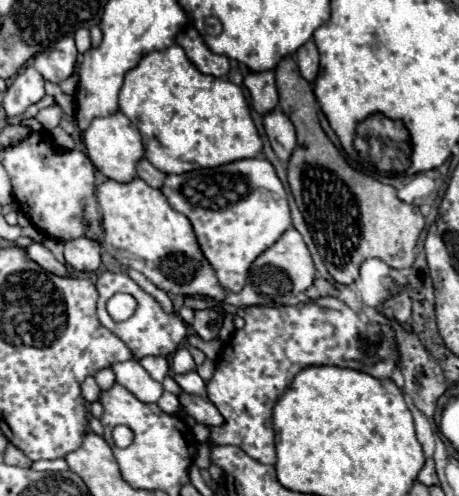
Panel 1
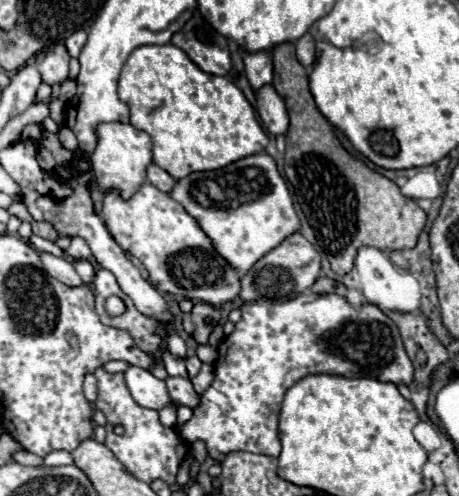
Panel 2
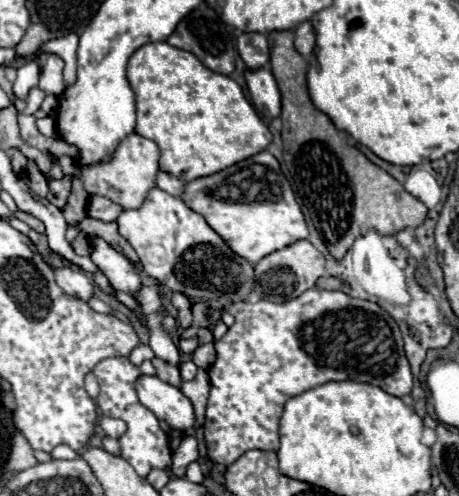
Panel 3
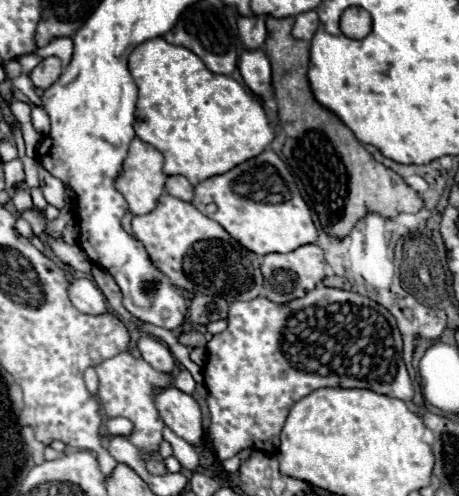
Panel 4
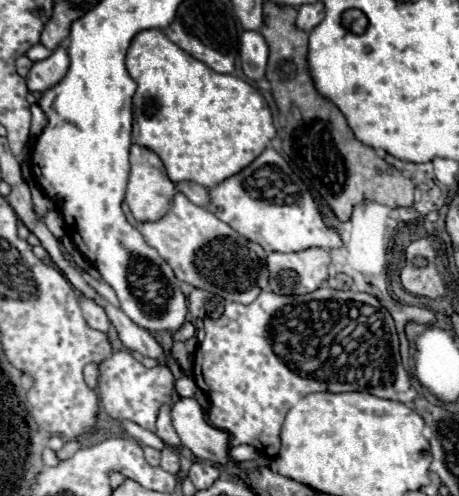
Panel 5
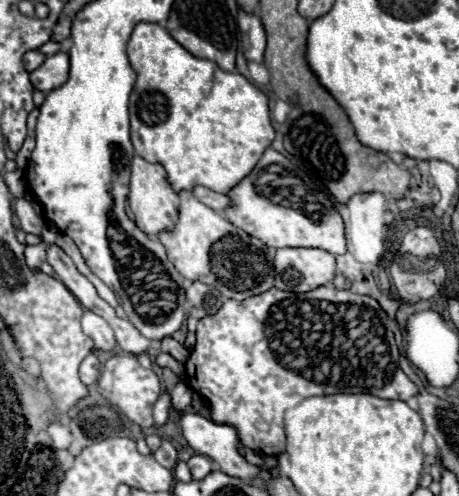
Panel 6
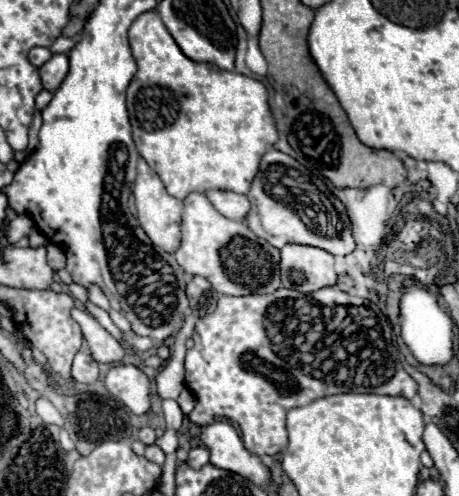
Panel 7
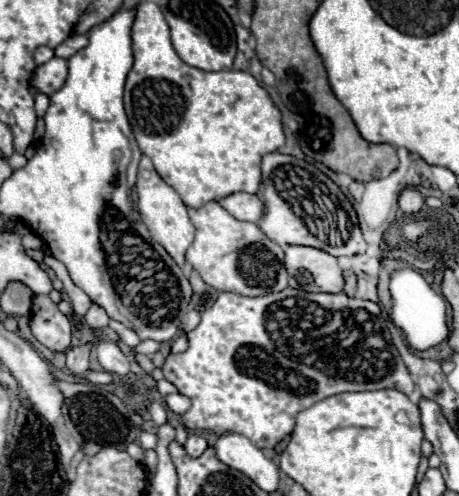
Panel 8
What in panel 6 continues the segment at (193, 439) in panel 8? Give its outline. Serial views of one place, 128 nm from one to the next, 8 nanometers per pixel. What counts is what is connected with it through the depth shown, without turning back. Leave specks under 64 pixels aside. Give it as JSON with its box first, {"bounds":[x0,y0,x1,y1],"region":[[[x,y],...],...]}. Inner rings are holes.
{"bounds":[188,454,212,480],"region":[[[196,454],[188,460],[188,468],[190,468],[194,480],[204,480],[204,476],[208,476],[208,472],[212,472],[212,462],[206,456]]]}

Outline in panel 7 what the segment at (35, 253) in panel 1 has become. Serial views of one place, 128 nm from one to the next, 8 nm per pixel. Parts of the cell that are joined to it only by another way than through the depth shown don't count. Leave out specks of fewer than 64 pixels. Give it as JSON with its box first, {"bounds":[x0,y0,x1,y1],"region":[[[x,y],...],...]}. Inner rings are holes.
{"bounds":[72,308,124,364],"region":[[[74,308],[72,318],[80,324],[94,360],[116,364],[124,358],[124,348],[120,346],[120,342],[106,328],[102,328],[92,314],[88,314],[84,308]]]}

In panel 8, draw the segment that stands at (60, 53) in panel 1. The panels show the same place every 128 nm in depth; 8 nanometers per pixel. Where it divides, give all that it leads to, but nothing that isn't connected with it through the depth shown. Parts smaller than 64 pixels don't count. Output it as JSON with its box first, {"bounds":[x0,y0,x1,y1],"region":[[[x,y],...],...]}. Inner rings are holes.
{"bounds":[32,56,68,96],"region":[[[54,56],[46,64],[36,66],[36,72],[34,72],[34,78],[32,78],[32,86],[38,92],[44,92],[44,94],[52,96],[52,92],[62,88],[66,76],[68,76],[68,62],[64,58]]]}

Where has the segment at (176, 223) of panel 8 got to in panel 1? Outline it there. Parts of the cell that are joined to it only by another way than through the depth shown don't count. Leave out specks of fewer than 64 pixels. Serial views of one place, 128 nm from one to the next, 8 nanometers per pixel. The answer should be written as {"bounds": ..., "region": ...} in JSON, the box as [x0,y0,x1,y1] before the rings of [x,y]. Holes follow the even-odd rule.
{"bounds":[84,112,144,182],"region":[[[114,112],[104,118],[94,118],[88,130],[84,132],[84,144],[86,144],[86,154],[92,160],[92,164],[98,168],[98,172],[116,182],[130,182],[136,176],[136,162],[144,156],[140,132],[122,112]]]}

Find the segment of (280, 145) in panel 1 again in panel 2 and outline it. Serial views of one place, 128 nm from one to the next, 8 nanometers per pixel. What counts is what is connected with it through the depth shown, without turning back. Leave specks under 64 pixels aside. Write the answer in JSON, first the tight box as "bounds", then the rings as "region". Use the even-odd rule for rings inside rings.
{"bounds":[256,84,290,136],"region":[[[270,84],[260,88],[256,92],[256,98],[258,98],[256,108],[266,132],[270,132],[272,136],[284,136],[290,128],[290,120],[282,98],[276,94],[276,90]]]}

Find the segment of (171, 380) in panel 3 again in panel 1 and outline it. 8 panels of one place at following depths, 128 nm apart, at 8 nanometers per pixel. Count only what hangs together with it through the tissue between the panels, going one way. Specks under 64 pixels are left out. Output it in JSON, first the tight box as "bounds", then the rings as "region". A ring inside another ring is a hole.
{"bounds":[180,394,224,426],"region":[[[182,394],[180,404],[200,424],[206,424],[206,426],[220,426],[220,424],[224,424],[224,416],[220,416],[218,408],[210,400],[206,400],[206,398],[192,396],[192,394]]]}

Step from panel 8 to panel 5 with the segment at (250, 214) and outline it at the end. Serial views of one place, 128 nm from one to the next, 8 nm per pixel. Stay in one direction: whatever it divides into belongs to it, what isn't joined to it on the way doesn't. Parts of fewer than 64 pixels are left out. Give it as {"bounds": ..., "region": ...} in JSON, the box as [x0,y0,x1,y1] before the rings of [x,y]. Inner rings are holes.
{"bounds":[176,182,208,206],"region":[[[178,182],[176,190],[182,192],[190,202],[198,206],[208,206],[208,190],[196,182]]]}

